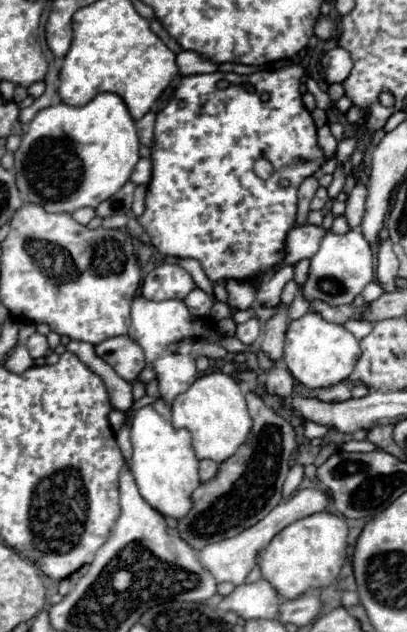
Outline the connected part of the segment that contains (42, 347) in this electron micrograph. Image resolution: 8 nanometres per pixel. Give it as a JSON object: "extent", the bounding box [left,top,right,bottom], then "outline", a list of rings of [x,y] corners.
{"extent":[27,333,49,359],"outline":[[[33,333],[29,339],[27,339],[27,349],[31,353],[33,359],[37,357],[45,357],[49,353],[49,343],[47,343],[47,337],[41,335],[41,333]]]}

